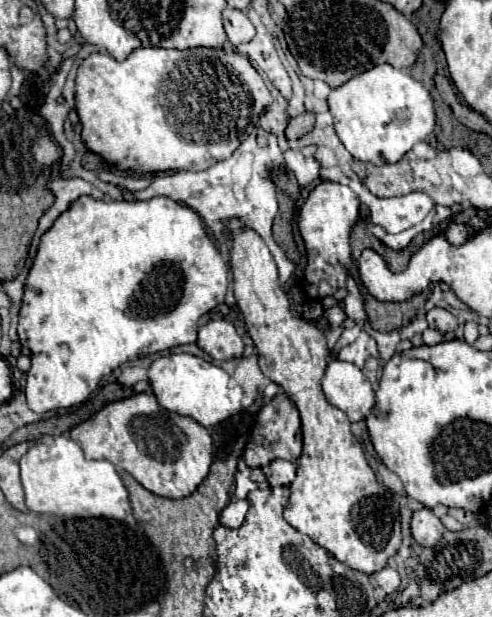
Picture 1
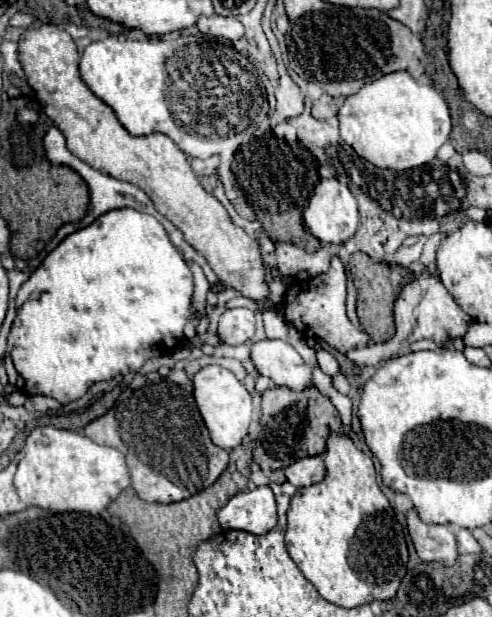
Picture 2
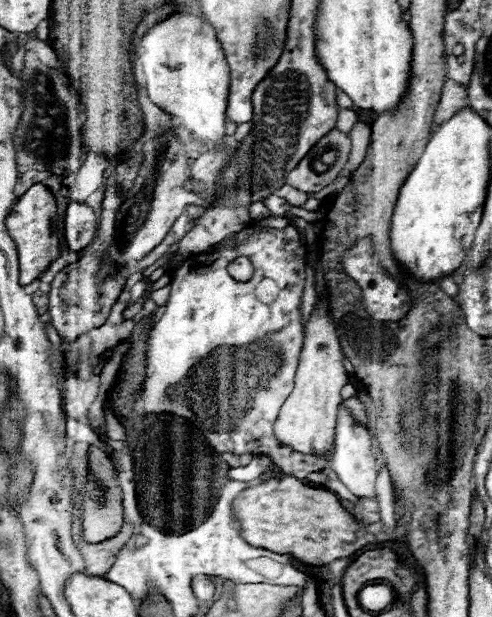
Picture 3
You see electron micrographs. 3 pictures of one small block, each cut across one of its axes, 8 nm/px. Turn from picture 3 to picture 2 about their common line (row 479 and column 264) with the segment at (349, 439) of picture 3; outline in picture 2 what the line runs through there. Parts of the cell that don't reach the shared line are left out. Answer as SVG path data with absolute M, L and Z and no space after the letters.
M260 340L260 342L254 342L252 344L252 350L250 350L250 358L254 362L254 366L258 368L258 372L262 376L268 376L276 386L286 386L286 388L292 388L292 390L304 390L306 386L312 384L312 370L304 364L302 356L286 342L282 340Z

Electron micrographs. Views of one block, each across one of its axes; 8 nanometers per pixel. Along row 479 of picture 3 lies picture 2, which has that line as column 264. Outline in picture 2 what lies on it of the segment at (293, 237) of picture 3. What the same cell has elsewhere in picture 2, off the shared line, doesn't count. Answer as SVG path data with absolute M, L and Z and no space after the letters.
M338 256L332 258L332 266L326 274L318 274L314 276L306 288L302 288L298 282L294 282L288 292L286 292L286 300L284 306L278 310L270 300L264 300L264 304L274 310L278 316L282 316L290 326L294 326L304 338L320 338L324 342L328 342L332 348L336 348L338 352L348 352L352 348L362 348L368 344L368 334L360 332L358 328L354 328L346 316L346 272L344 266L340 262Z

